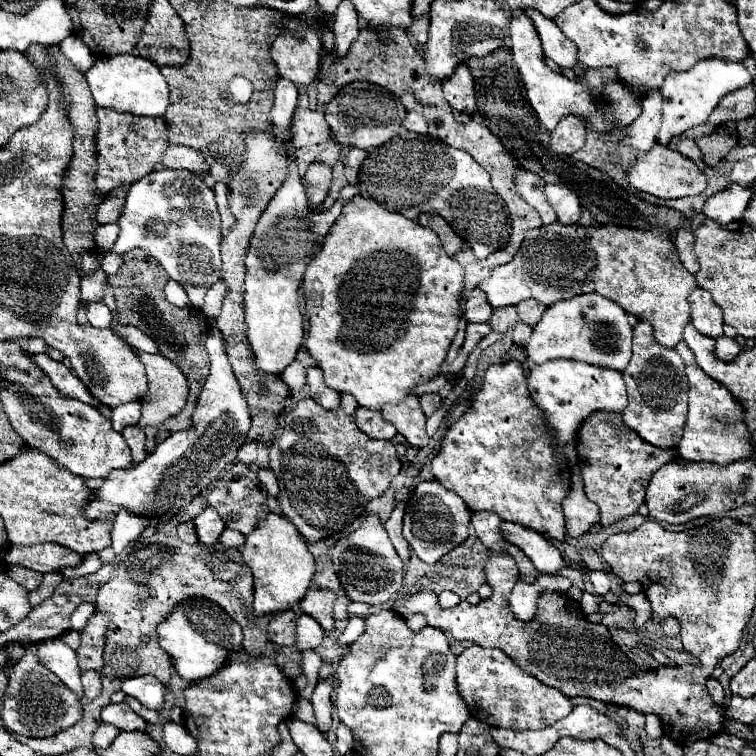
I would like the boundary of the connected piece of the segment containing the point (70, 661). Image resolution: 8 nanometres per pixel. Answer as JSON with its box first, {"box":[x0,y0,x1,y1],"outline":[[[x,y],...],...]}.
{"box":[38,639,84,699],"outline":[[[46,639],[44,643],[38,643],[38,659],[52,673],[56,673],[60,681],[78,695],[78,699],[84,699],[84,687],[80,681],[82,671],[74,649],[64,645],[60,639]]]}

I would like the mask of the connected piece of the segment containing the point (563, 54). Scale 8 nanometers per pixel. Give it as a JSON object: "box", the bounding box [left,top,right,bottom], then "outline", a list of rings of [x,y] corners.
{"box":[526,11,578,69],"outline":[[[526,11],[526,15],[534,21],[538,33],[540,33],[544,55],[560,67],[574,69],[578,65],[576,43],[572,43],[568,37],[564,37],[564,33],[558,29],[558,25],[552,19],[540,15],[538,11]]]}

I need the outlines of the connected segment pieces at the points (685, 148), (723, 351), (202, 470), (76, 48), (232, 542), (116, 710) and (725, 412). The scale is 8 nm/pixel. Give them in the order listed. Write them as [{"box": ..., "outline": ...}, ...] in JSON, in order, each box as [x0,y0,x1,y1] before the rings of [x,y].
[{"box":[668,137,702,163],"outline":[[[672,137],[672,139],[670,139],[670,143],[668,143],[668,147],[670,147],[670,149],[674,149],[674,151],[678,151],[678,153],[682,153],[682,155],[686,155],[686,157],[690,157],[690,159],[692,159],[692,161],[696,161],[696,163],[702,159],[700,149],[696,147],[696,143],[694,143],[692,139]]]},{"box":[716,337,742,361],"outline":[[[720,337],[716,341],[716,359],[720,361],[732,361],[736,355],[742,351],[742,347],[736,343],[736,339],[730,337]]]},{"box":[84,329,250,519],"outline":[[[212,329],[206,339],[210,353],[210,375],[202,387],[194,409],[194,423],[186,431],[172,433],[162,441],[152,455],[130,469],[114,469],[106,483],[94,491],[94,499],[84,509],[86,519],[104,519],[108,513],[128,507],[136,515],[162,517],[168,511],[182,511],[196,495],[200,495],[212,479],[216,479],[236,459],[236,451],[246,443],[250,429],[250,409],[240,391],[240,385],[230,369],[224,353],[224,339],[218,329]]]},{"box":[60,35,94,73],"outline":[[[70,35],[60,43],[62,55],[80,71],[86,73],[94,65],[94,55],[88,49],[88,45],[82,39],[76,39],[76,35]]]},{"box":[220,529,244,547],"outline":[[[226,529],[226,531],[220,535],[220,543],[226,545],[226,547],[240,547],[240,545],[244,543],[244,535],[240,535],[240,531]]]},{"box":[102,703,146,731],"outline":[[[110,703],[102,709],[102,721],[118,727],[120,731],[138,731],[146,729],[146,721],[138,717],[128,705],[124,703]]]},{"box":[676,341,752,465],"outline":[[[684,341],[676,345],[676,351],[684,359],[686,365],[686,377],[690,383],[688,389],[688,421],[684,427],[684,437],[678,445],[678,455],[682,459],[690,461],[710,461],[718,465],[728,465],[738,459],[752,457],[750,447],[750,433],[746,431],[746,425],[742,423],[742,407],[740,403],[730,395],[724,385],[708,377],[696,363],[692,351]]]}]

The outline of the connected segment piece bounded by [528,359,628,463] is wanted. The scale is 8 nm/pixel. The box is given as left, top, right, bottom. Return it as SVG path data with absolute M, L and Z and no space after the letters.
M556 359L536 365L528 375L528 389L536 405L542 411L546 411L544 415L548 425L554 429L554 439L570 463L576 463L576 451L572 439L576 437L580 423L594 411L622 413L628 405L622 373L570 359Z

